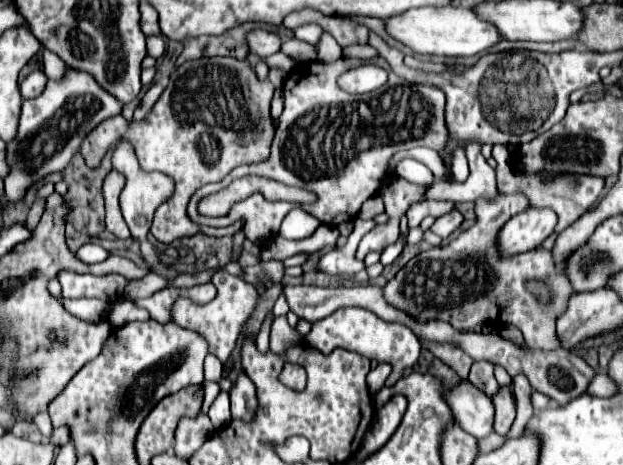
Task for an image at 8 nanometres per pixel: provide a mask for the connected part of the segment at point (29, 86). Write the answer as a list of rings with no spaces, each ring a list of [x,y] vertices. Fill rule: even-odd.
[[[33,71],[23,83],[21,83],[21,95],[23,99],[33,99],[37,95],[41,95],[41,91],[45,89],[47,83],[47,75],[43,71]]]

